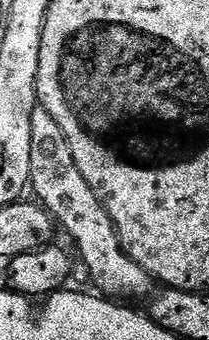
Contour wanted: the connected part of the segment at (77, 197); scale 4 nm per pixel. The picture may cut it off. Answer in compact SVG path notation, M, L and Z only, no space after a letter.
M41 105L35 107L32 113L32 165L29 190L32 195L34 191L33 198L45 207L55 224L60 225L61 230L63 227L74 238L74 243L82 254L82 263L86 266L91 281L99 287L97 290L103 296L114 301L134 301L130 299L142 298L145 300L155 290L155 280L151 279L147 271L140 269L140 265L136 265L132 257L126 255L112 217L108 217L92 185L84 181L84 173L80 173L76 165L76 157L72 157L72 149L68 149L64 129L56 125L52 113L48 113L48 109Z

